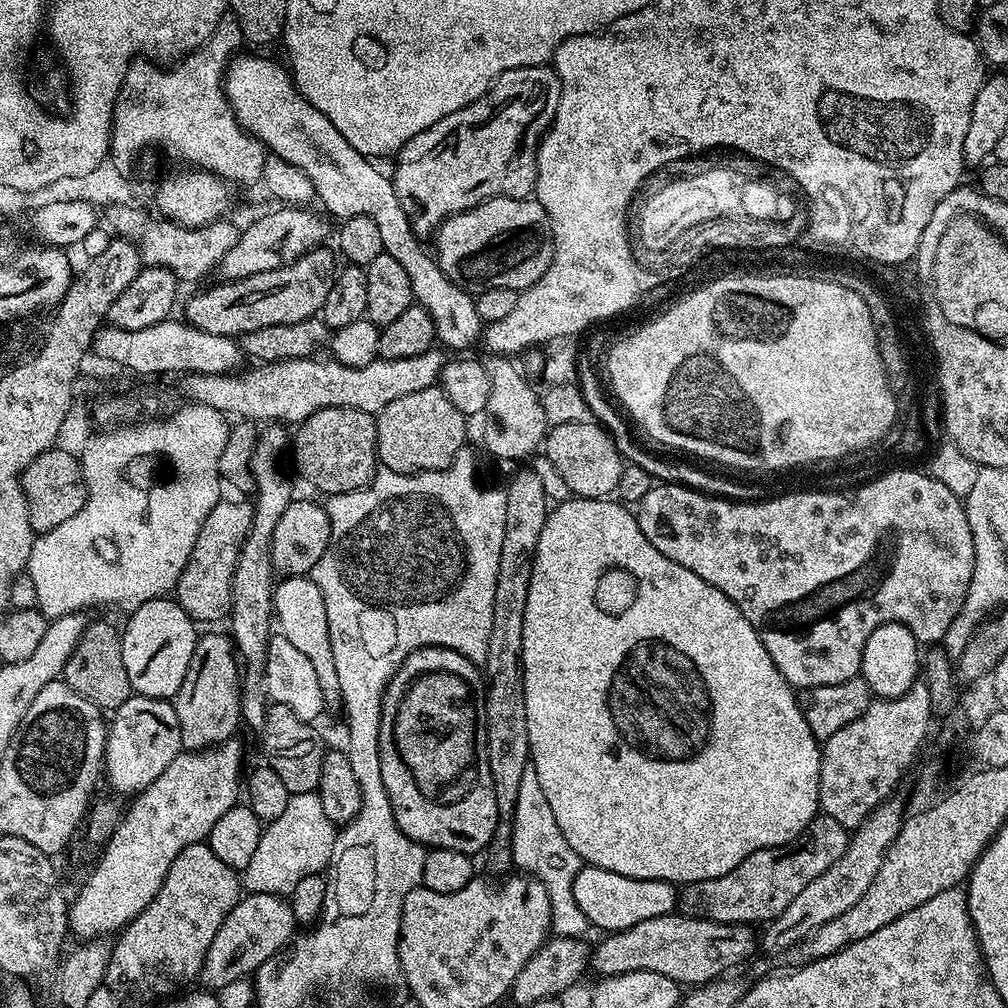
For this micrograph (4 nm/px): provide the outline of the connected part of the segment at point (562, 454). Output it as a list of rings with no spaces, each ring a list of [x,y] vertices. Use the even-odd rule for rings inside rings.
[[[587,419],[569,424],[553,424],[549,427],[546,439],[542,444],[542,452],[548,455],[548,460],[552,463],[554,471],[560,475],[560,480],[569,488],[571,495],[585,500],[602,500],[611,497],[618,486],[618,478],[622,478],[622,470],[626,463],[620,451],[616,449],[616,444],[609,436],[608,431],[595,422]]]

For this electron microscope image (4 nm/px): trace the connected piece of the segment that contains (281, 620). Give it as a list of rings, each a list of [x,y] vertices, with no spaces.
[[[285,576],[274,588],[274,616],[278,621],[279,635],[285,636],[314,666],[318,674],[318,686],[322,686],[322,698],[329,705],[340,704],[338,670],[334,670],[334,650],[330,646],[330,626],[326,622],[326,606],[322,590],[308,576]]]

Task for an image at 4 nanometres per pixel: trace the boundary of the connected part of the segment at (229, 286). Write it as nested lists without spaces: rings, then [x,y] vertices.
[[[321,246],[315,248],[313,252],[306,253],[302,258],[298,258],[294,263],[282,266],[278,270],[266,270],[262,274],[254,274],[250,278],[242,278],[241,280],[233,280],[231,282],[216,282],[213,288],[208,288],[205,292],[200,292],[197,296],[192,296],[188,300],[188,305],[184,308],[182,313],[183,319],[194,325],[198,330],[206,330],[206,334],[218,334],[219,336],[230,336],[233,338],[239,337],[245,332],[253,332],[259,328],[266,326],[282,326],[283,324],[293,324],[294,322],[302,322],[303,320],[311,320],[320,311],[320,307],[326,302],[326,294],[330,294],[330,286],[334,282],[338,271],[338,263],[336,264],[337,257],[327,252],[327,247]]]

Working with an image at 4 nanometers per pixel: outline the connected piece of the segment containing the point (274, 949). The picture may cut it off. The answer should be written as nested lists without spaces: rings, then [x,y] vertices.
[[[256,892],[243,895],[223,920],[218,934],[214,934],[214,942],[210,942],[210,950],[206,950],[199,979],[205,980],[209,989],[219,990],[235,979],[251,977],[266,958],[276,955],[295,937],[295,928],[298,928],[298,921],[287,899]]]

